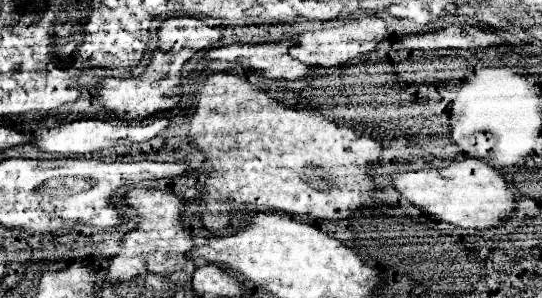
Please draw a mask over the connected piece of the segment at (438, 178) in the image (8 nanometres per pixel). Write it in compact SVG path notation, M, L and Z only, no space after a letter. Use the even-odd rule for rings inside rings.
M478 158L454 160L446 168L398 170L392 174L392 184L418 210L462 228L484 230L498 226L514 210L514 192L506 180L488 162Z

